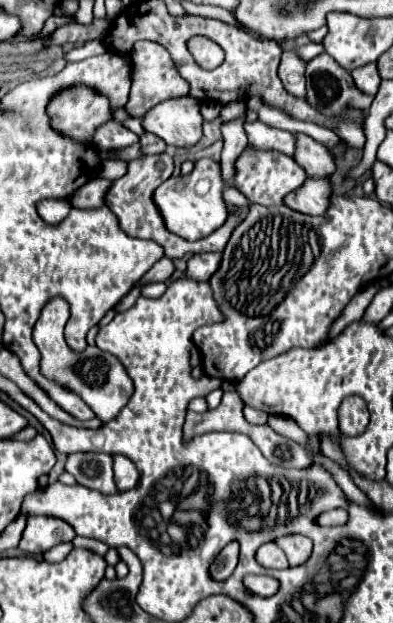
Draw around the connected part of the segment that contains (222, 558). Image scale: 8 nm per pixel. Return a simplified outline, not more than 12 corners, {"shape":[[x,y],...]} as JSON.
{"shape":[[228,543],[208,571],[214,581],[224,581],[238,565],[238,543]]}

